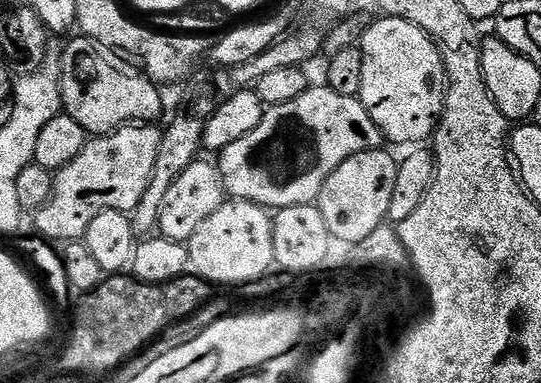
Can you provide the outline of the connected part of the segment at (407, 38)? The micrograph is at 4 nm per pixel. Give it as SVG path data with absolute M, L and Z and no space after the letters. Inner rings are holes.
M379 17L379 20L372 22L361 40L361 50L363 53L363 64L361 65L361 89L357 98L365 105L365 109L369 113L369 117L373 117L373 121L377 125L377 129L383 134L384 140L390 143L415 143L411 145L419 145L422 139L430 140L435 134L435 127L439 123L439 119L443 115L443 96L447 90L447 74L443 68L441 61L441 53L437 49L437 45L426 35L417 25L413 25L404 19L392 19L390 17Z

